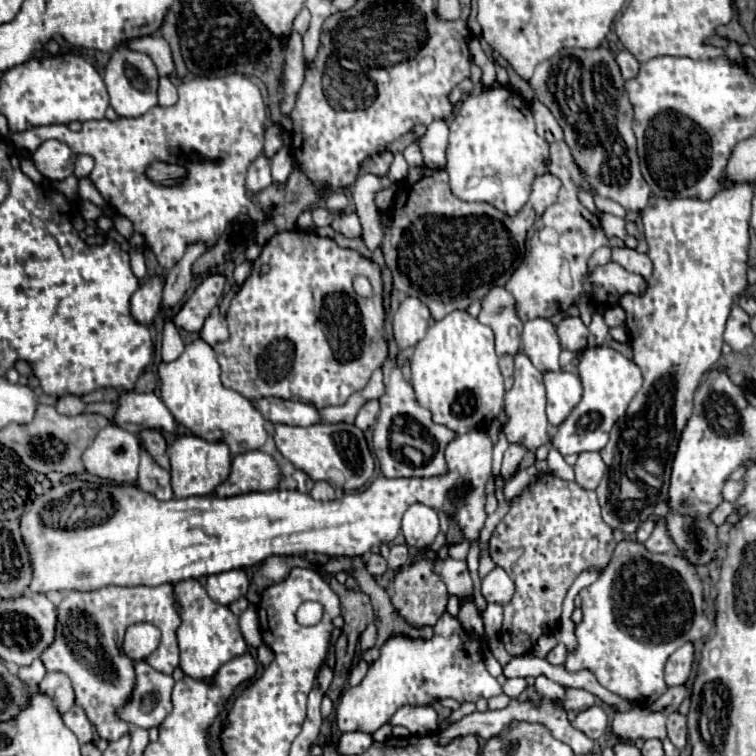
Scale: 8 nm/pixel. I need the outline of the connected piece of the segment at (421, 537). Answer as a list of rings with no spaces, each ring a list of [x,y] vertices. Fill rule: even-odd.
[[[413,504],[403,516],[405,542],[415,550],[425,550],[439,534],[439,516],[433,508]]]

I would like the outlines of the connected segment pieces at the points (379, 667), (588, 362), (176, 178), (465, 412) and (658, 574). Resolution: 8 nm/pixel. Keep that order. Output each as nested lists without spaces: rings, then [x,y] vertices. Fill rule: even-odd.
[[[447,612],[433,628],[431,640],[411,640],[393,636],[381,648],[379,660],[369,666],[367,676],[355,688],[347,688],[337,704],[337,728],[341,732],[373,734],[407,704],[431,706],[439,698],[471,700],[501,694],[501,684],[487,672],[481,642],[467,634],[457,618]]]
[[[609,346],[583,348],[577,370],[583,384],[581,404],[577,404],[571,414],[555,428],[555,432],[551,432],[551,444],[563,456],[581,454],[587,450],[601,450],[609,440],[613,424],[625,414],[627,404],[637,394],[643,382],[635,362],[627,360],[623,354]]]
[[[153,162],[147,168],[147,178],[159,186],[177,186],[187,176],[187,170],[179,164],[167,164],[167,162]]]
[[[465,310],[451,312],[427,330],[427,336],[415,346],[411,358],[411,384],[417,402],[433,414],[433,422],[447,426],[455,434],[471,430],[489,430],[503,408],[503,376],[499,356],[493,348],[493,332],[477,322]]]
[[[621,540],[599,580],[579,592],[583,620],[575,626],[577,648],[567,656],[569,672],[589,670],[607,690],[629,698],[637,706],[653,704],[665,690],[663,666],[667,658],[685,642],[697,642],[711,634],[713,624],[703,616],[703,592],[695,566],[681,554],[653,554],[641,542]]]

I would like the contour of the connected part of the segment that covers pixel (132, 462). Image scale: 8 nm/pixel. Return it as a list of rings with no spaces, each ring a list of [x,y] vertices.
[[[109,424],[83,454],[85,470],[115,484],[135,484],[139,468],[137,436]]]

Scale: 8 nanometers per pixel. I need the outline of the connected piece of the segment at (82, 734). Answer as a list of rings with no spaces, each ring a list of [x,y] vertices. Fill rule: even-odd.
[[[73,706],[69,712],[63,714],[65,726],[79,738],[79,744],[87,744],[93,738],[93,726],[85,718],[85,712],[79,706]]]

